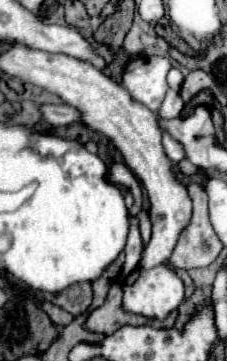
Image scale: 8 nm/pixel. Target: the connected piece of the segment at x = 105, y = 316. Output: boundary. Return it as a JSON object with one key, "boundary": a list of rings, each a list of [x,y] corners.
{"boundary":[[[112,284],[104,304],[100,308],[96,308],[94,312],[90,312],[90,316],[84,322],[84,328],[98,332],[98,334],[114,334],[118,328],[122,328],[126,324],[130,324],[130,326],[154,326],[154,328],[174,328],[174,324],[176,324],[178,314],[170,314],[162,322],[150,320],[150,318],[138,316],[138,314],[124,312],[120,308],[120,302],[122,302],[122,288],[118,284]]]}

